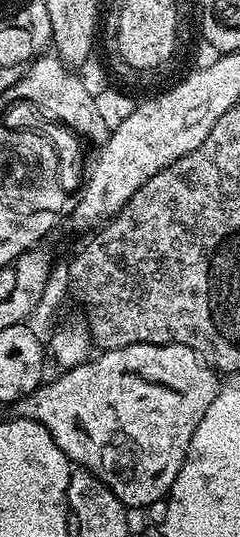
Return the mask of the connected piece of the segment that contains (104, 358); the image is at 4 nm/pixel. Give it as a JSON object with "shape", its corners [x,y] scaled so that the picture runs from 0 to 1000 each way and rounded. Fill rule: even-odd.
{"shape":[[[542,642],[408,663],[400,672],[367,669],[338,680],[296,680],[250,702],[192,711],[188,790],[204,810],[221,810],[283,858],[421,892],[533,950],[596,948],[658,933],[667,939],[713,916],[738,877],[779,858],[821,788],[854,780],[871,750],[913,734],[917,704],[900,689],[767,642]]]}

